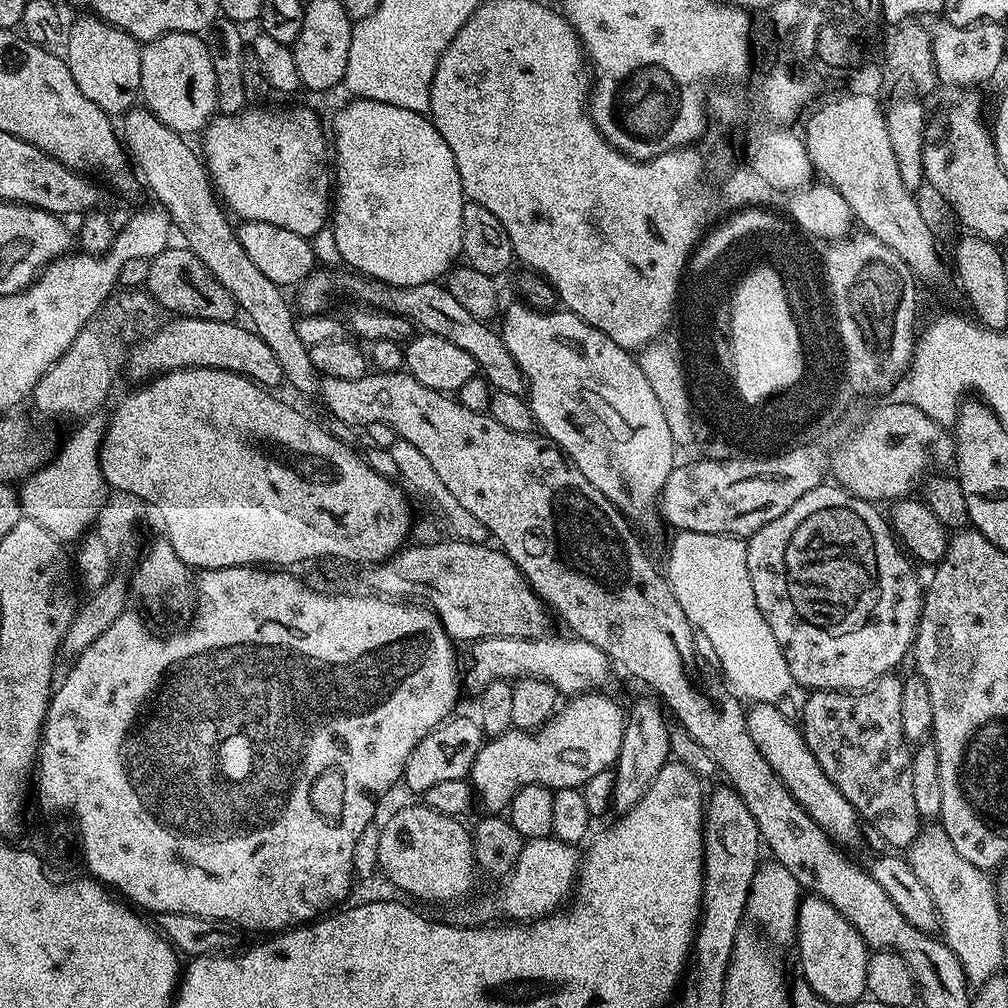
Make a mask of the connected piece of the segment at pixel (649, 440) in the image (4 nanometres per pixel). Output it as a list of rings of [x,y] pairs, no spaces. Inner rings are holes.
[[[517,302],[517,304],[510,305],[508,309],[506,308],[503,309],[503,312],[505,311],[504,328],[501,327],[499,333],[504,340],[506,350],[510,350],[514,362],[518,362],[518,366],[524,375],[526,401],[529,410],[532,411],[535,427],[537,429],[540,427],[541,430],[539,429],[539,431],[564,453],[570,463],[583,474],[586,482],[590,482],[590,486],[594,486],[594,490],[602,490],[602,494],[606,494],[606,498],[610,503],[637,529],[652,528],[656,523],[659,525],[662,520],[660,515],[660,491],[662,486],[666,486],[666,478],[670,478],[673,467],[677,463],[676,451],[678,451],[678,445],[671,440],[669,423],[666,422],[666,417],[662,414],[662,405],[658,402],[653,387],[646,380],[646,375],[640,369],[639,359],[629,349],[618,346],[618,342],[614,342],[606,334],[602,334],[602,330],[590,326],[582,318],[578,318],[567,310],[541,310],[523,302]]]

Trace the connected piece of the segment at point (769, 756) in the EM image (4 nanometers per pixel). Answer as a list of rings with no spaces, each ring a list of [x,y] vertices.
[[[756,704],[753,708],[749,707],[746,719],[750,738],[754,738],[754,746],[758,746],[766,762],[770,762],[770,766],[776,772],[777,778],[788,787],[789,794],[803,806],[806,814],[810,814],[810,818],[814,818],[819,828],[839,845],[858,843],[860,828],[862,829],[861,818],[854,806],[846,802],[842,790],[838,790],[838,786],[834,786],[834,782],[826,778],[826,770],[818,766],[818,758],[810,754],[803,731],[793,721],[792,725],[772,704]]]

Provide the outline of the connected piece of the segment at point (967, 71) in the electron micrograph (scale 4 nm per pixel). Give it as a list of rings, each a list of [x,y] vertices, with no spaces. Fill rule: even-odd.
[[[941,19],[935,27],[931,27],[933,54],[939,83],[945,87],[974,88],[990,79],[998,70],[1006,52],[1006,27],[1003,23],[980,21],[967,27],[956,27],[947,19]]]

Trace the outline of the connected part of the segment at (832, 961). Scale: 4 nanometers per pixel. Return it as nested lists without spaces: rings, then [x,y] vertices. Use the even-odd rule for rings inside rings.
[[[808,894],[801,899],[800,909],[796,912],[796,938],[795,947],[800,947],[800,968],[802,978],[822,998],[826,998],[833,1006],[851,1006],[855,1000],[861,999],[866,992],[866,968],[870,949],[864,943],[864,939],[858,934],[858,930],[848,919],[830,902],[823,897]]]

